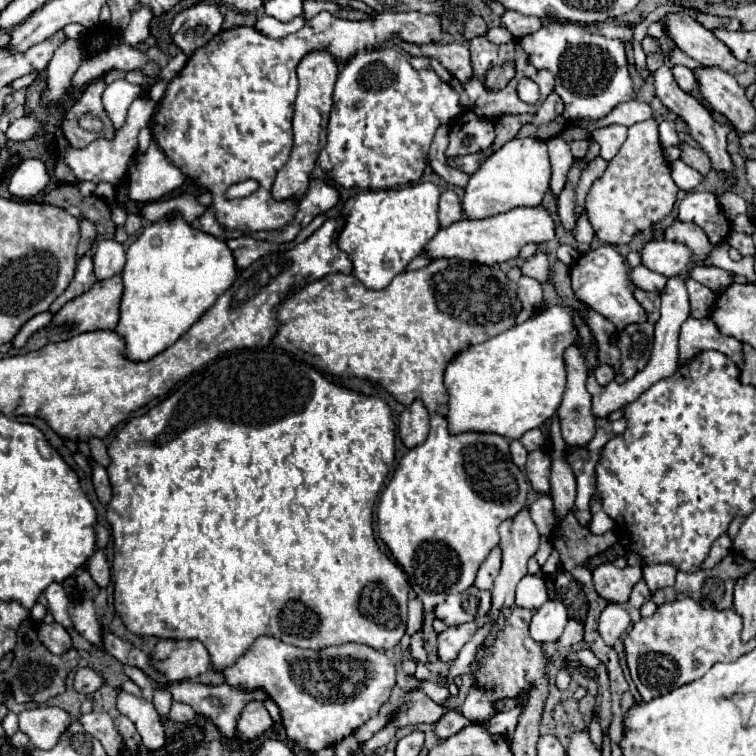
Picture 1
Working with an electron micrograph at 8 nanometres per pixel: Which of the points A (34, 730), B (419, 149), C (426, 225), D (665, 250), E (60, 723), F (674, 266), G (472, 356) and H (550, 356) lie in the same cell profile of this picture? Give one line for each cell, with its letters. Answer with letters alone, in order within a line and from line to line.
A E
B
C
D F
G H

